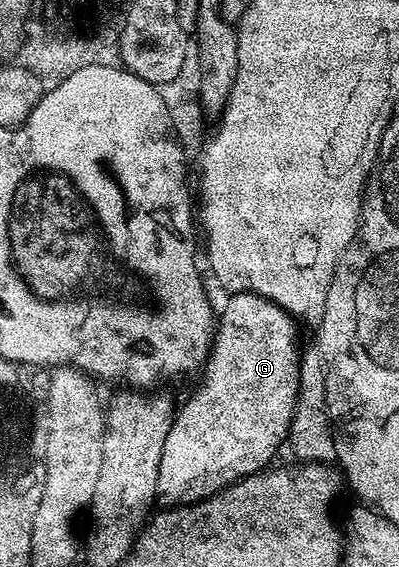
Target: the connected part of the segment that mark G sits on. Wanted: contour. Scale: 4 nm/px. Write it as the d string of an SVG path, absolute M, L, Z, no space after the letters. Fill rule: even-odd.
M234 292L228 299L215 324L213 346L199 376L201 385L190 394L182 408L180 405L176 409L171 430L167 430L167 442L163 442L155 497L162 509L197 504L221 492L227 485L262 471L274 463L277 447L286 443L289 434L301 385L303 352L300 347L297 349L298 321L275 302L254 292Z

